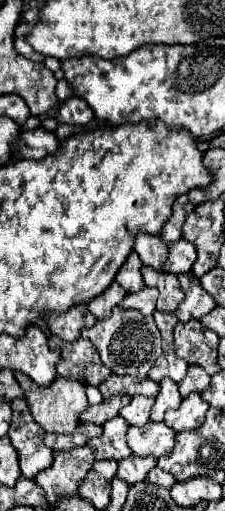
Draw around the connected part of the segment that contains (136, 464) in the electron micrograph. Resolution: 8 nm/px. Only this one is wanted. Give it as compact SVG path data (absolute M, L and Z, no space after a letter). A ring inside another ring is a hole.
M130 455L122 461L118 461L118 477L124 479L126 483L134 485L138 481L144 481L148 471L156 465L156 459L154 457L138 457L138 455Z

